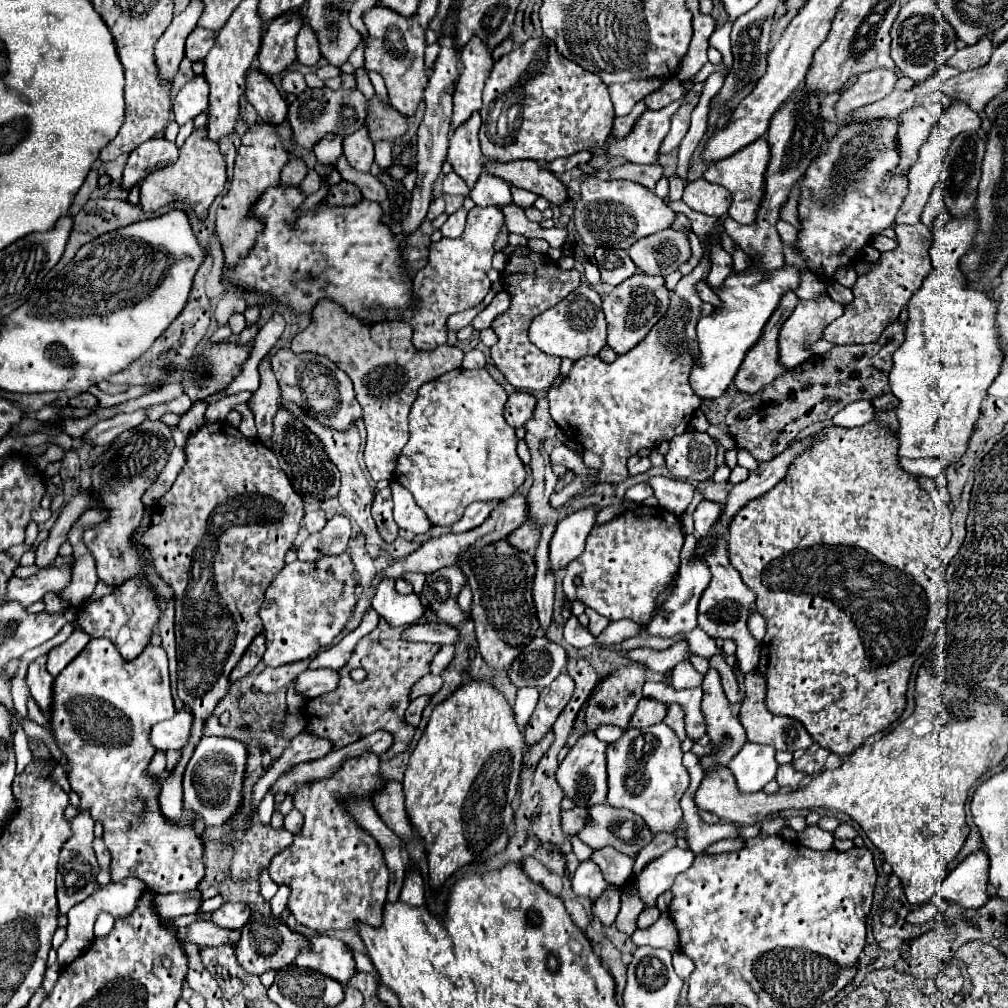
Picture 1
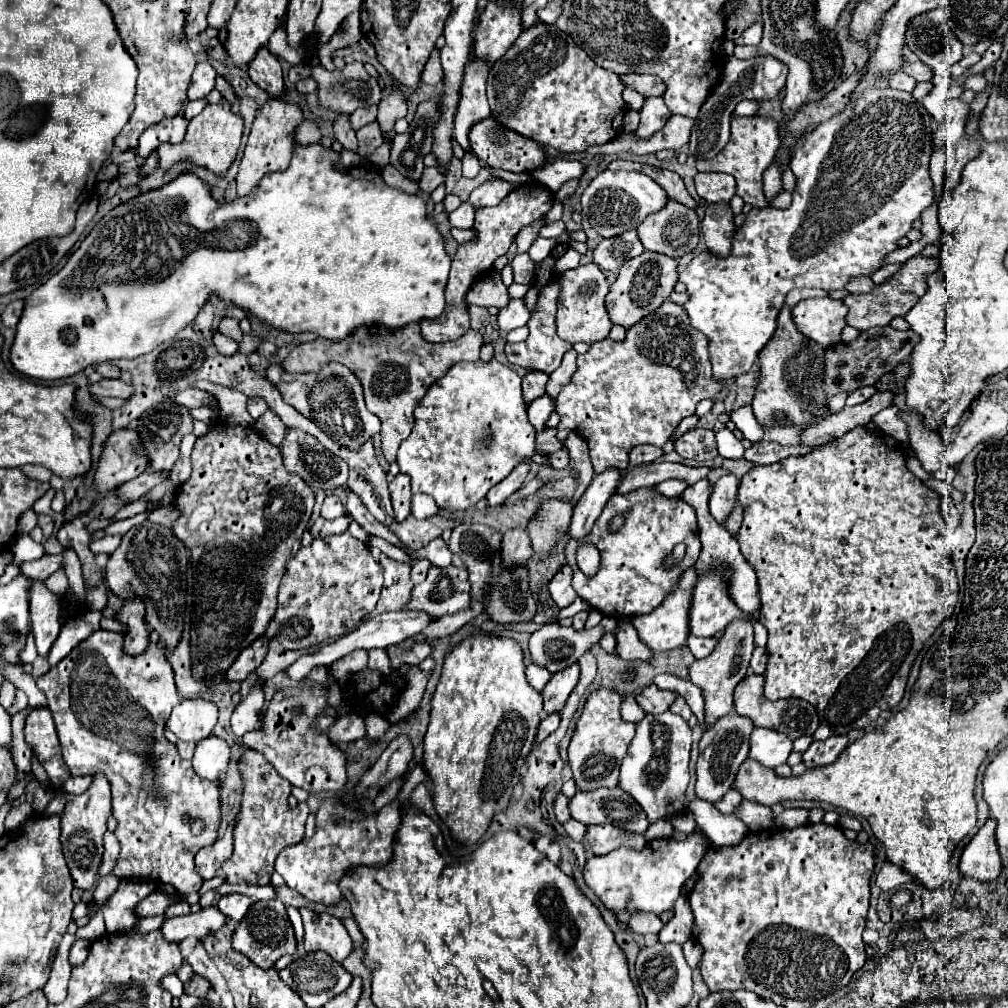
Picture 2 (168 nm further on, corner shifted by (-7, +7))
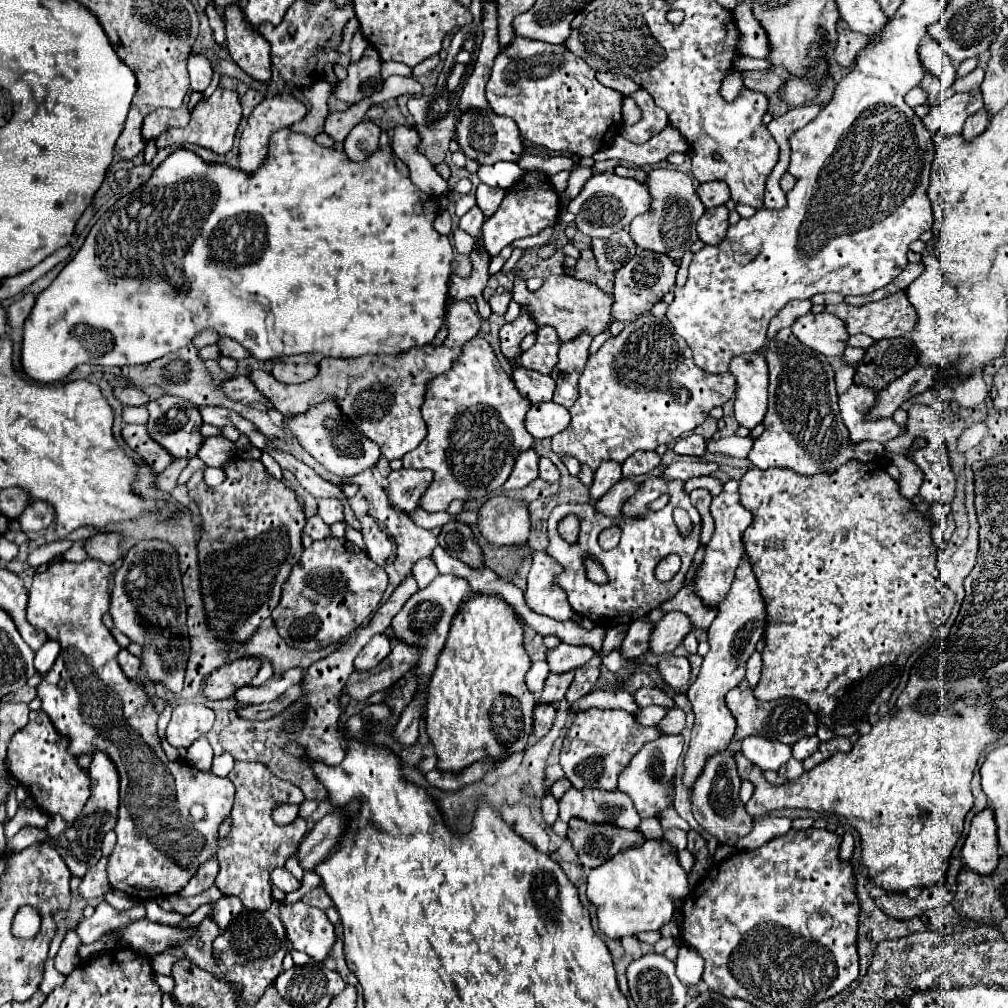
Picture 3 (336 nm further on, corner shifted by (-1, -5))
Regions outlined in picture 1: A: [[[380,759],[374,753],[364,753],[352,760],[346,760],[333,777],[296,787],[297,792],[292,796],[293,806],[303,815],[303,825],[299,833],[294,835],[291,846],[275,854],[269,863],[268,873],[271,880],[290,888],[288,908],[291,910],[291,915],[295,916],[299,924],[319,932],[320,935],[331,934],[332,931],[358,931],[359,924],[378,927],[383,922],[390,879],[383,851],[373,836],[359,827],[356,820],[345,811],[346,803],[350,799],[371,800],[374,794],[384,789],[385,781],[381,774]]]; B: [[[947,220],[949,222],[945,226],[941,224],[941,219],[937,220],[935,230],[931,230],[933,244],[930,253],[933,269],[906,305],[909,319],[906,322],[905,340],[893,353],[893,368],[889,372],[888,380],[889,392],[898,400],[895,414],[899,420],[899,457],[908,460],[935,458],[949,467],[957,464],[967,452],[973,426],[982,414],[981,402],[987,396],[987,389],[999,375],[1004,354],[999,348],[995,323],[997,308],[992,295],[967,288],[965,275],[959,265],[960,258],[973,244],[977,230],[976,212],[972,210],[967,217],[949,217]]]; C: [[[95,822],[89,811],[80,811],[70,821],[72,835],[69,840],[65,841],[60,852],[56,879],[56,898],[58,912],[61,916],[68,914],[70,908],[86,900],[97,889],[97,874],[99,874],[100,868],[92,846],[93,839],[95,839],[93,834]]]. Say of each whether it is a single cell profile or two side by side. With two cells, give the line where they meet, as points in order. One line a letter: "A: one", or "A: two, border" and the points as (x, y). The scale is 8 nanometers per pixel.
A: one
B: one
C: one

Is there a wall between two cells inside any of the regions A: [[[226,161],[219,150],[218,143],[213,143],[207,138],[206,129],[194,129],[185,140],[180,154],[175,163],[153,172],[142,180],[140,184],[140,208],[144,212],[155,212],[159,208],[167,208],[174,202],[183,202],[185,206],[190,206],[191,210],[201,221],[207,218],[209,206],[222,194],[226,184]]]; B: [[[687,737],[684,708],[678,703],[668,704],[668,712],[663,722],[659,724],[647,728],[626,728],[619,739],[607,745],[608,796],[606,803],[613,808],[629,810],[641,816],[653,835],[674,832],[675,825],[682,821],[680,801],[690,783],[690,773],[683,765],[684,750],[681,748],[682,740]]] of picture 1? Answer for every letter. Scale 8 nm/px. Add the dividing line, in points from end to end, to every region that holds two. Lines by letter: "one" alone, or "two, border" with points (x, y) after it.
A: one
B: two, border (663, 722), (673, 731), (681, 741)

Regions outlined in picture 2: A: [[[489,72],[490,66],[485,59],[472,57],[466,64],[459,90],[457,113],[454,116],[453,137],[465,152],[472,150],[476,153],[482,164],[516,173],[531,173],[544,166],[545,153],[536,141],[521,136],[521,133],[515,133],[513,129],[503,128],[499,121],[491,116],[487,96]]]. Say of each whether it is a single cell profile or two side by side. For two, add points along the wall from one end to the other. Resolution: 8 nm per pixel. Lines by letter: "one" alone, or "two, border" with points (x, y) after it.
A: two, border (490, 116), (482, 118), (469, 130), (470, 150)

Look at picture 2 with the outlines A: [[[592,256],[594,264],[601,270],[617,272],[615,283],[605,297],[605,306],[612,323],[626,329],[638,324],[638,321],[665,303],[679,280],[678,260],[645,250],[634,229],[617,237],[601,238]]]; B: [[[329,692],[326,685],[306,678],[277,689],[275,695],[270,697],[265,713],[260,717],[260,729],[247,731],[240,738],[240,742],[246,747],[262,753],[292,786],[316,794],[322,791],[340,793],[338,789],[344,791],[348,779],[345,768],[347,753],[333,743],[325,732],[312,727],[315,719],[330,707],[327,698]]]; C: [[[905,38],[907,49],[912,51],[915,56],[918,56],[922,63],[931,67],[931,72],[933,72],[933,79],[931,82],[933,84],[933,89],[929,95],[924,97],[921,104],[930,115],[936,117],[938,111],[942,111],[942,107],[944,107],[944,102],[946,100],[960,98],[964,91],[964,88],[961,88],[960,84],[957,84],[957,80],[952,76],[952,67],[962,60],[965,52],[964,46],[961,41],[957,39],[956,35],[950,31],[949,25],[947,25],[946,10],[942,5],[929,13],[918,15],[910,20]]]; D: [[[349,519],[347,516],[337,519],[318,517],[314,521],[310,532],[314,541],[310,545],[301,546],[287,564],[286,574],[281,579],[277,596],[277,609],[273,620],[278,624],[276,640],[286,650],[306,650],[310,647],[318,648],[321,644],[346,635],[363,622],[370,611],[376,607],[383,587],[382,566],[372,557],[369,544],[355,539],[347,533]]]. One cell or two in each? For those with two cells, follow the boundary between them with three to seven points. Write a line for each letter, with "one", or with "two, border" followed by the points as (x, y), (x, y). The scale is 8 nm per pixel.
A: two, border (645, 250), (626, 260), (617, 272)
B: one
C: one
D: two, border (346, 532), (330, 535), (315, 538)

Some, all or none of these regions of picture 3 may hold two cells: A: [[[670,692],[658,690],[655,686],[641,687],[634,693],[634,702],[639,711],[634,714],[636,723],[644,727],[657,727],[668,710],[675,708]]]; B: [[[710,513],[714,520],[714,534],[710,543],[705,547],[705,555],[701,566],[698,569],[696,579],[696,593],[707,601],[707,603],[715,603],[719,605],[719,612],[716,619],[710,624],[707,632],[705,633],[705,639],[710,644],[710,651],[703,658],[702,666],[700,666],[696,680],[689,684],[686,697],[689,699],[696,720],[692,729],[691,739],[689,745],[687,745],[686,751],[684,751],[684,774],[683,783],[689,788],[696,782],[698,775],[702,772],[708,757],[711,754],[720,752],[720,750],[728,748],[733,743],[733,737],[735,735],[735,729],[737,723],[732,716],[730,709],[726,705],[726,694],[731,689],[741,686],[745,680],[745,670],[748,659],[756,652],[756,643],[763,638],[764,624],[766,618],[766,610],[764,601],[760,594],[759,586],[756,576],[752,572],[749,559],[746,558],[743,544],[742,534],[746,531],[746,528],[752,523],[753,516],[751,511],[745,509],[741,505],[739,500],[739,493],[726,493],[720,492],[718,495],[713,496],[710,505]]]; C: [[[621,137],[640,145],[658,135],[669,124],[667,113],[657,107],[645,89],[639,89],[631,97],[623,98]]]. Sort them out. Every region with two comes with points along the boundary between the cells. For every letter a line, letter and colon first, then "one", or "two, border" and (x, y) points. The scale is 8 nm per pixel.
A: two, border (639, 709), (651, 704), (657, 704), (660, 707), (669, 709)
B: two, border (745, 556), (735, 568), (734, 578), (729, 590), (719, 604)
C: two, border (631, 97), (639, 109), (640, 117), (636, 122), (624, 125)

